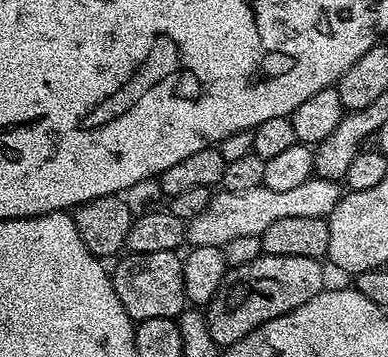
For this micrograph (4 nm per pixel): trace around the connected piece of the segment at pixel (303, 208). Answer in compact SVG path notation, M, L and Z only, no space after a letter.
M312 176L305 180L305 184L300 184L298 188L292 188L285 192L273 192L273 188L261 185L252 188L249 192L229 192L220 189L212 193L207 207L190 219L186 223L186 241L191 246L218 246L223 247L229 244L229 240L238 240L240 236L259 236L269 228L269 224L274 224L277 220L286 220L289 216L313 216L314 218L327 218L333 212L333 208L338 204L341 197L341 186L339 182L331 182L327 178L316 178Z

